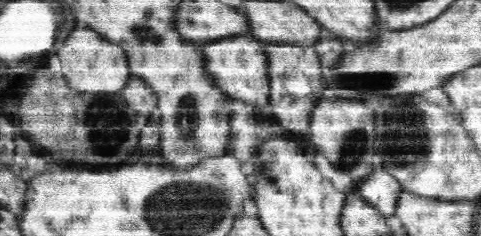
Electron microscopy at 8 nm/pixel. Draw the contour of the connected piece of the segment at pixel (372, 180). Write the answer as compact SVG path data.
M380 166L363 180L360 192L364 199L376 203L382 213L392 216L405 191L402 184L384 166Z

